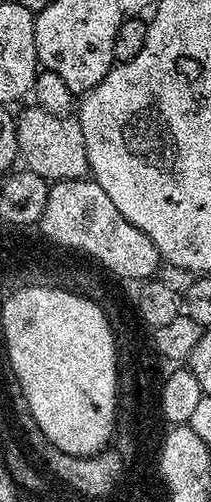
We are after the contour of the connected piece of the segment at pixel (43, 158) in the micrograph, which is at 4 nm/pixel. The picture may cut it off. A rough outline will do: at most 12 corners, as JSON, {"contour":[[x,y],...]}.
{"contour":[[37,104],[17,117],[23,165],[48,182],[83,179],[81,121]]}

